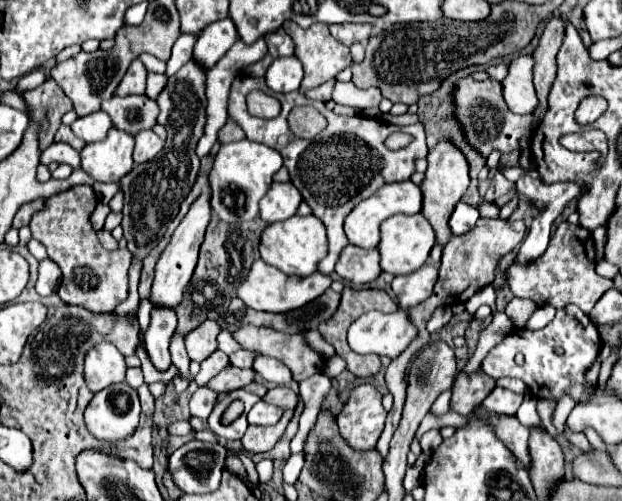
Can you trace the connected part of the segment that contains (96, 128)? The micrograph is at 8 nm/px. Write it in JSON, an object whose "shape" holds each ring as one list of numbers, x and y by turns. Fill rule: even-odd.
{"shape":[[95,111,95,113,79,117,75,123,71,123,71,131,85,143,101,141,111,127,113,127,111,119,105,115,105,111]]}

